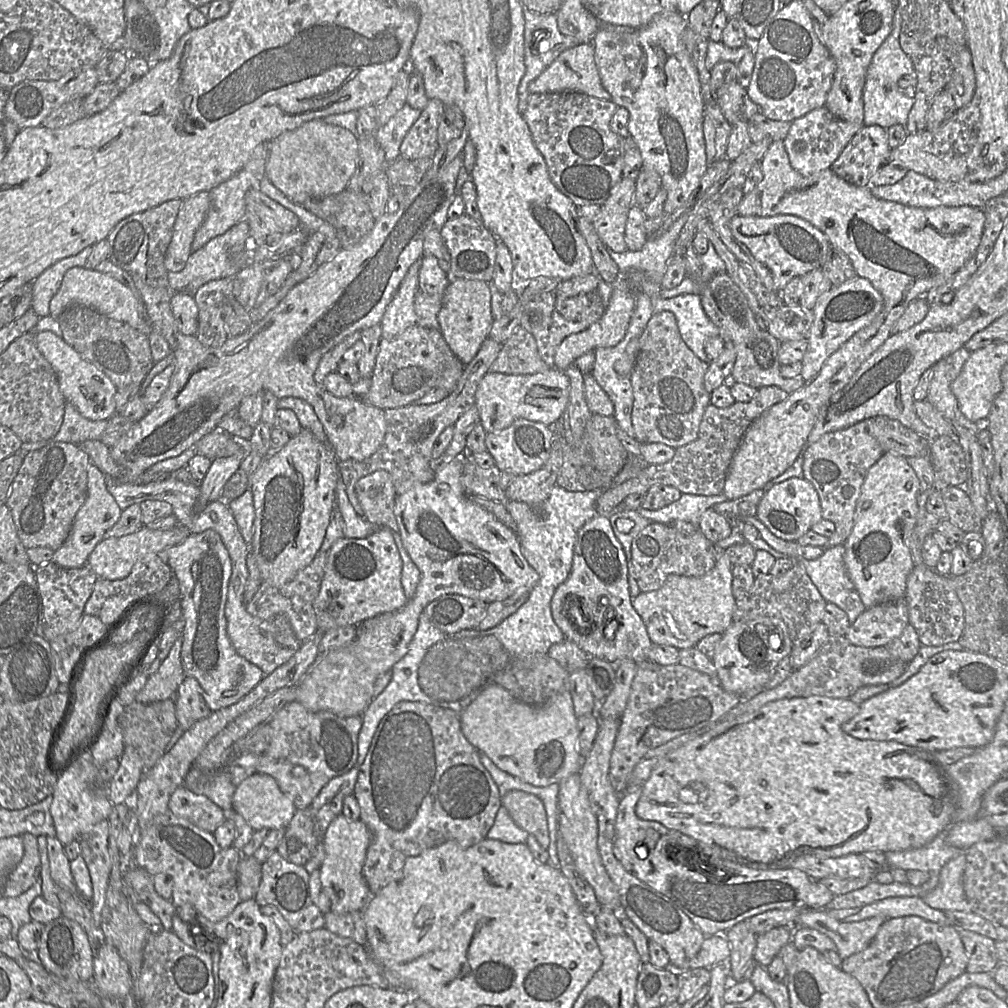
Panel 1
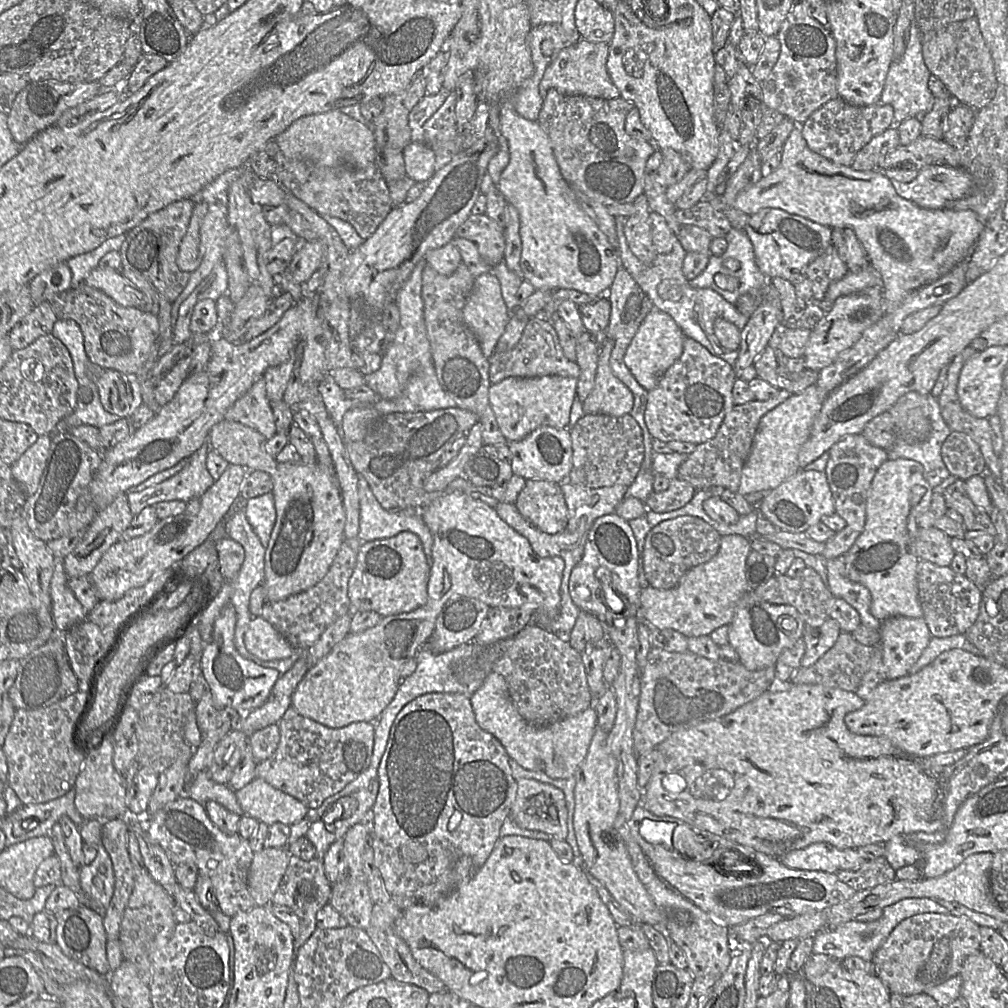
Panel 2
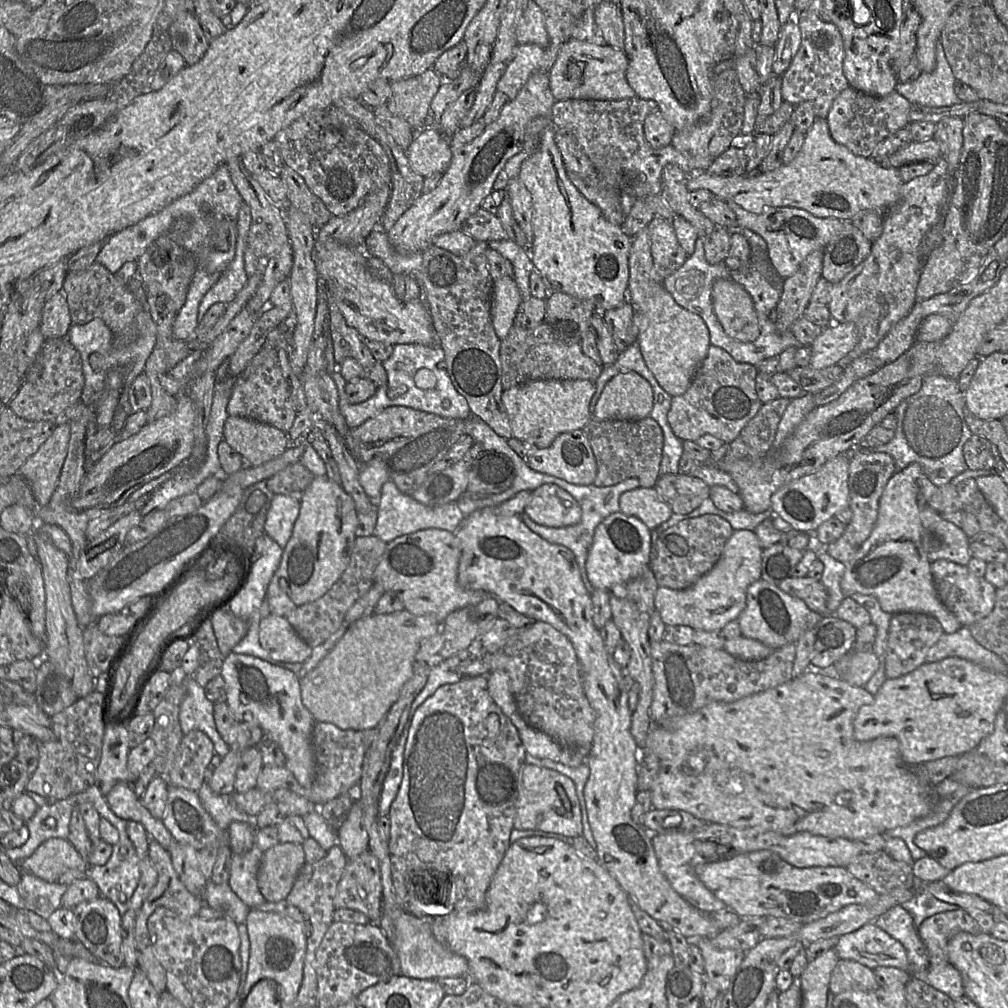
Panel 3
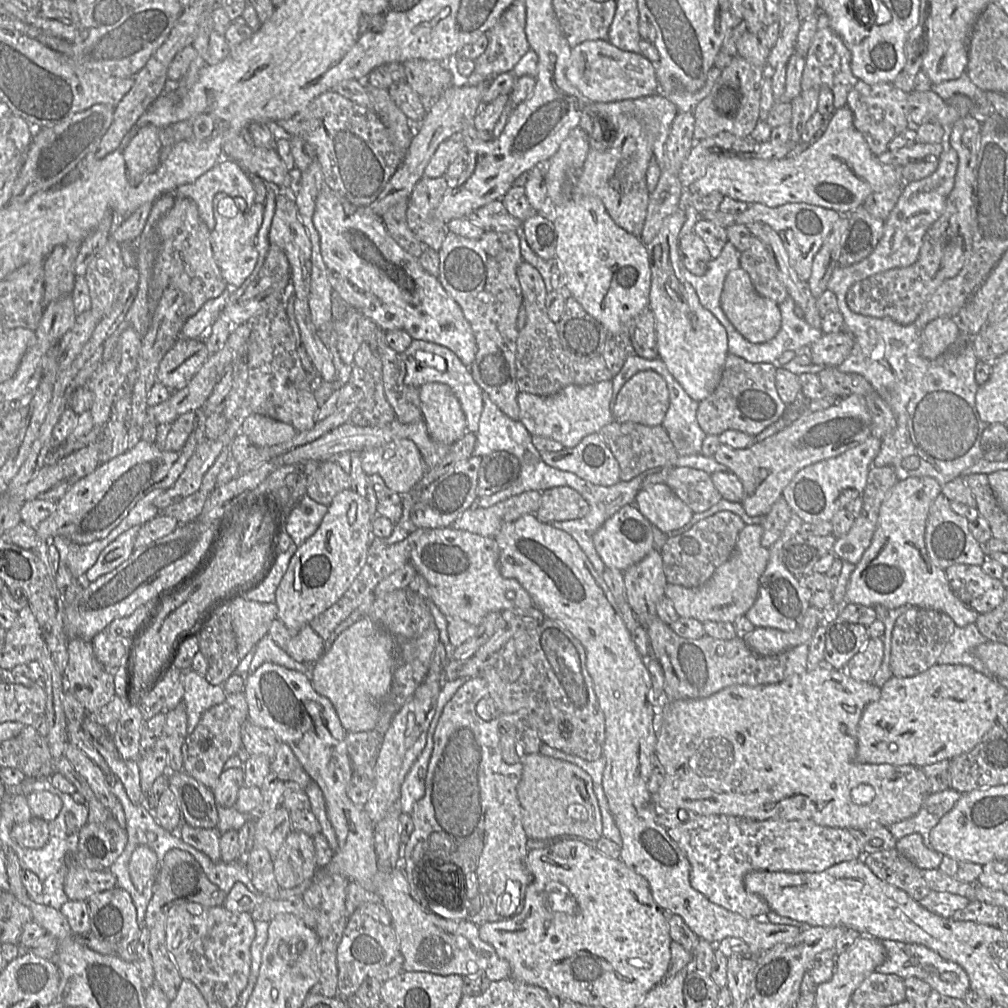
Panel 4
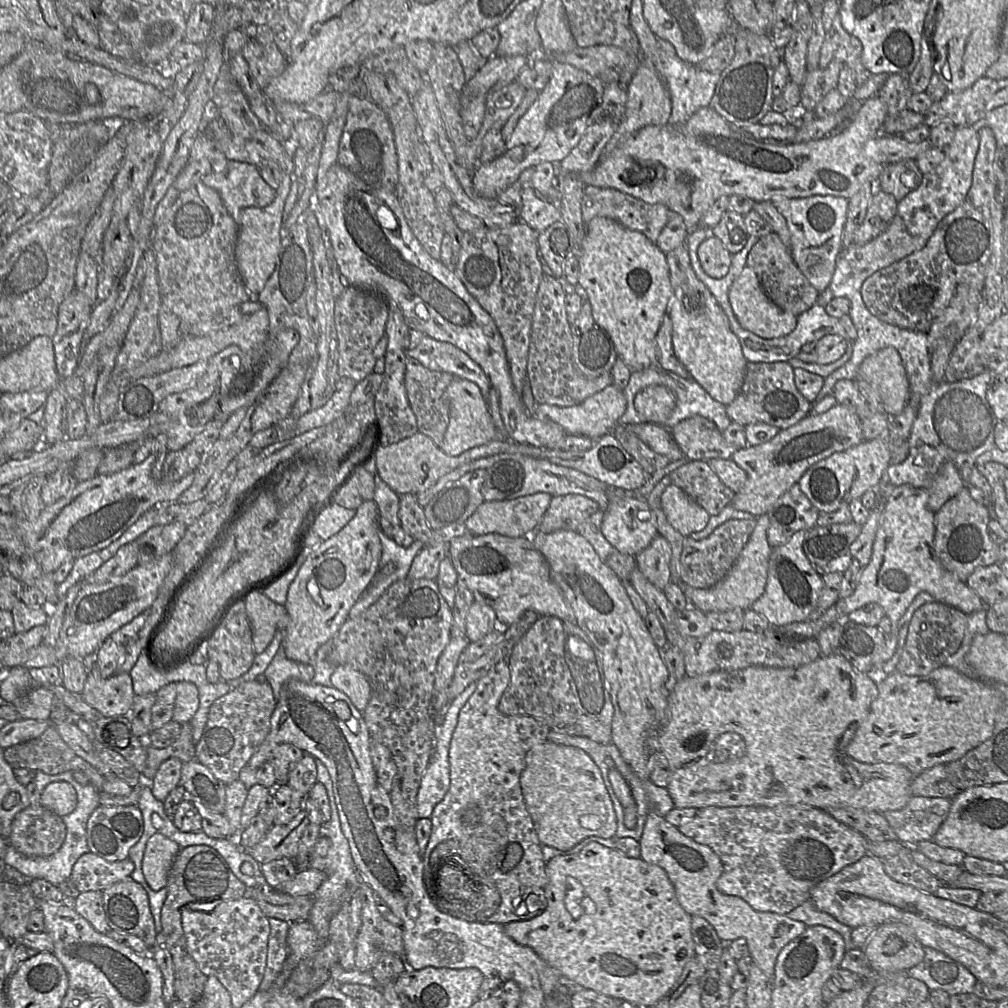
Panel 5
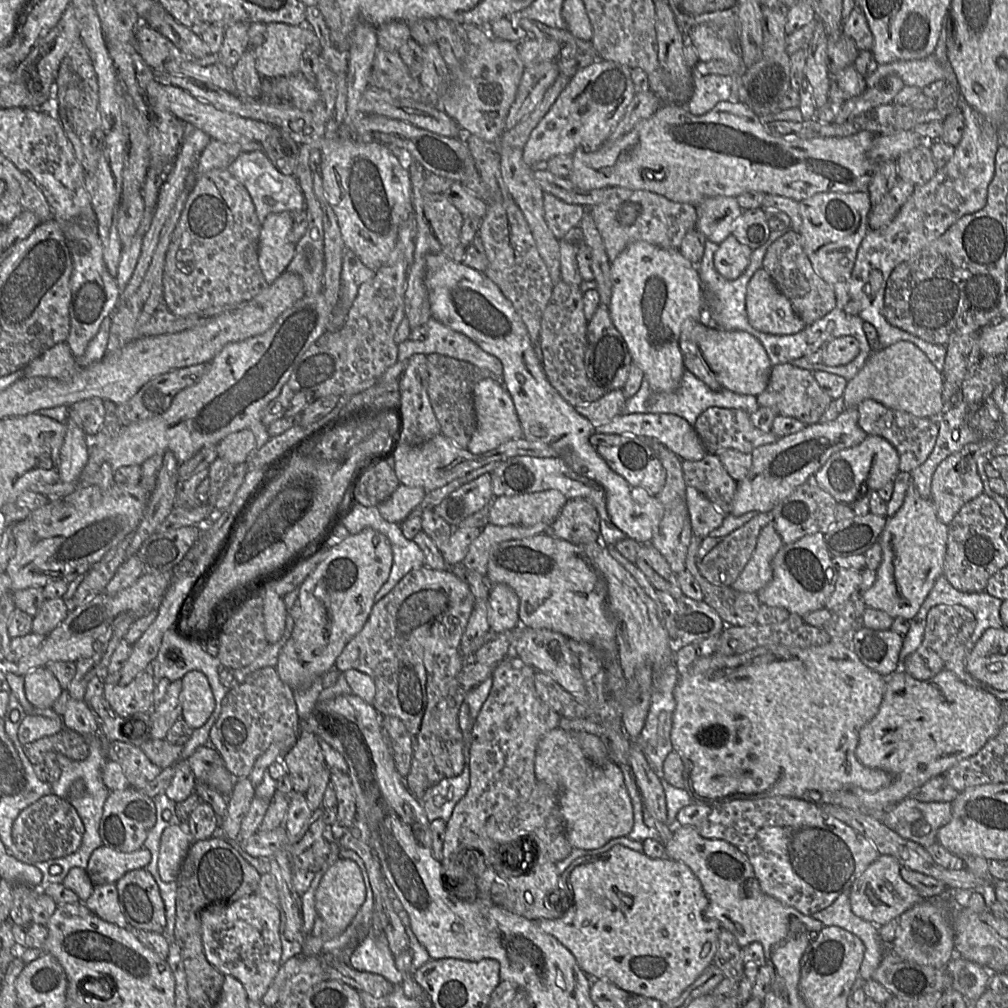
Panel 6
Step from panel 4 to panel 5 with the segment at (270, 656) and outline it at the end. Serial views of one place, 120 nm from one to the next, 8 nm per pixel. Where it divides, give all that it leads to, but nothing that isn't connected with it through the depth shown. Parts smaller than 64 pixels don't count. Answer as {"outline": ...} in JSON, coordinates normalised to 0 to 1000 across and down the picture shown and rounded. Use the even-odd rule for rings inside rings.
{"outline":[[[280,638],[262,669],[255,671],[254,675],[267,678],[276,694],[278,685],[283,677],[288,674],[294,674],[308,678],[312,670],[313,666],[310,660],[300,659],[286,654],[283,650]]]}

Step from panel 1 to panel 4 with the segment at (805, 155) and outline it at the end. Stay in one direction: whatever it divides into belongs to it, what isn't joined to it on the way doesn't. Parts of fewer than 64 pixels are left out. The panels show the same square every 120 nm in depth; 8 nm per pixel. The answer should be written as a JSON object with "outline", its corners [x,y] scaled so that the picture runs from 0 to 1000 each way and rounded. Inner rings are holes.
{"outline":[[[855,80],[841,92],[839,105],[846,113],[846,123],[867,154],[872,156],[888,135],[905,125],[901,116],[901,94],[886,82],[860,83]]]}

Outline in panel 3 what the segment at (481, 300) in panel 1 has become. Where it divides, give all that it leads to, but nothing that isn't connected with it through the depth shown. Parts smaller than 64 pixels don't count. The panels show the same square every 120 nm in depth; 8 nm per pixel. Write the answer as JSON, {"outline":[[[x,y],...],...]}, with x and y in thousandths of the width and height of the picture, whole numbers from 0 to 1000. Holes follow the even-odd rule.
{"outline":[[[499,274],[490,278],[486,313],[490,327],[497,338],[505,332],[517,301],[517,292],[508,275]]]}

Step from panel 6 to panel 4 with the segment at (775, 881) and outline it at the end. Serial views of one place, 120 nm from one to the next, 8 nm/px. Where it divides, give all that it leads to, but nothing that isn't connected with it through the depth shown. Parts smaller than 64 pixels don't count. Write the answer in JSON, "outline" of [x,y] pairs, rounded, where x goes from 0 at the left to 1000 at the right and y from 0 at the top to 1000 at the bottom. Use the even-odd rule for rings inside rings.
{"outline":[[[688,808],[680,815],[662,824],[663,828],[680,845],[685,855],[686,879],[706,896],[740,911],[757,911],[765,904],[757,891],[739,882],[738,870],[743,865],[814,865],[828,857],[855,850],[852,837],[841,822],[814,819],[803,813],[747,814],[720,809]]]}

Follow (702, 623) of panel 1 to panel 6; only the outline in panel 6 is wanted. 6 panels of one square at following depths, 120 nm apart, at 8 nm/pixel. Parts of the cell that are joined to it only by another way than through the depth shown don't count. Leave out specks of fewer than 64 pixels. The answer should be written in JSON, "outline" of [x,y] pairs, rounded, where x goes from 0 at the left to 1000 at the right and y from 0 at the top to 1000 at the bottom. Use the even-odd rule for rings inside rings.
{"outline":[[[766,517],[755,526],[745,554],[725,582],[743,588],[757,584],[766,575],[766,556],[776,542],[778,539]]]}

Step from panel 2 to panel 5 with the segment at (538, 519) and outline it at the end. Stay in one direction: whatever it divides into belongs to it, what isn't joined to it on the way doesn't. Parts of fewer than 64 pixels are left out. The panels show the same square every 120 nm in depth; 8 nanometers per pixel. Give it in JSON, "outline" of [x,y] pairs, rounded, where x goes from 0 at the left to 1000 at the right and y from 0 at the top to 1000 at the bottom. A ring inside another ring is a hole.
{"outline":[[[578,491],[549,492],[540,509],[534,526],[548,529],[555,526],[572,526],[573,522],[589,510],[591,498]]]}

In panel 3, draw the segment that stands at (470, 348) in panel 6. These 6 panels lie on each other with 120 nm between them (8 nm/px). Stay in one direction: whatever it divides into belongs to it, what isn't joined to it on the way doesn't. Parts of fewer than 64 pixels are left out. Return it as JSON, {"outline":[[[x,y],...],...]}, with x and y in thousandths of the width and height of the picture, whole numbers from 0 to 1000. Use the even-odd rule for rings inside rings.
{"outline":[[[394,341],[388,353],[380,359],[384,369],[384,380],[374,386],[374,389],[362,399],[348,401],[342,392],[343,378],[335,368],[327,368],[333,380],[336,391],[336,407],[346,425],[353,425],[362,418],[374,413],[376,410],[389,403],[402,403],[412,407],[433,411],[441,415],[464,416],[467,408],[463,397],[453,389],[440,364],[435,360],[440,359],[440,348],[435,343],[418,341]],[[417,366],[428,367],[433,374],[433,382],[424,387],[415,385],[411,379],[411,372]]]}

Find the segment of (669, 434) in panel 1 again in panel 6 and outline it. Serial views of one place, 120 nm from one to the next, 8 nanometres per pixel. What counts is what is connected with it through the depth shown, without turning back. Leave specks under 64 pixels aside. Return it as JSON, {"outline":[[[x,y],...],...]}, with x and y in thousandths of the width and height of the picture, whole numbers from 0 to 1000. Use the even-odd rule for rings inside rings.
{"outline":[[[785,360],[767,363],[761,384],[750,395],[753,404],[770,405],[772,412],[789,415],[800,422],[812,420],[826,397],[813,384],[806,368],[791,365]]]}

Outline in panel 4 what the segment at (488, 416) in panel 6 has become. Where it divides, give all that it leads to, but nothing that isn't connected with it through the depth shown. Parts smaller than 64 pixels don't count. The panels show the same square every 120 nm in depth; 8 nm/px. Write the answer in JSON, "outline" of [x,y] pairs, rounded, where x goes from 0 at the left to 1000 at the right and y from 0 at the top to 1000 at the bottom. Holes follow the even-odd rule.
{"outline":[[[436,379],[421,381],[415,388],[418,419],[433,438],[448,442],[464,429],[454,395],[445,383]]]}

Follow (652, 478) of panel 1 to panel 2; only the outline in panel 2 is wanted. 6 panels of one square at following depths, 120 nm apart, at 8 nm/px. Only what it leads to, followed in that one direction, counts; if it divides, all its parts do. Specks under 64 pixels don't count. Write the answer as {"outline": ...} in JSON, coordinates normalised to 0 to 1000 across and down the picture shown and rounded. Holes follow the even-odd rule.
{"outline":[[[774,386],[762,397],[748,397],[737,402],[728,402],[719,412],[709,434],[691,441],[691,444],[682,451],[681,456],[673,464],[672,475],[685,479],[690,486],[712,482],[730,488],[754,417],[784,393],[786,393],[784,389]]]}

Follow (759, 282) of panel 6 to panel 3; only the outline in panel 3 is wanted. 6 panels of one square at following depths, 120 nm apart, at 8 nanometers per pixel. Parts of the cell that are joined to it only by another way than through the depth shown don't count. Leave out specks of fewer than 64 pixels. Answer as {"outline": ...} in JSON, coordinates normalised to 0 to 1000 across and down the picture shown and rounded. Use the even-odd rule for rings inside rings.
{"outline":[[[712,277],[706,287],[707,308],[718,328],[734,339],[746,339],[754,332],[747,298],[733,281]]]}

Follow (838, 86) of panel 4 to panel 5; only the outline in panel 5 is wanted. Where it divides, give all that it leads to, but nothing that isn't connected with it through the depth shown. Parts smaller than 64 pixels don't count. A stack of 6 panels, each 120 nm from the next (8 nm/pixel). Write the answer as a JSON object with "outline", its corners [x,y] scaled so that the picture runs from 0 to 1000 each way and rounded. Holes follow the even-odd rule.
{"outline":[[[833,19],[823,22],[819,31],[812,62],[813,67],[820,66],[825,60],[832,60],[847,71],[849,88],[854,86],[862,77],[863,72],[855,63],[855,43],[842,34],[834,24]]]}

